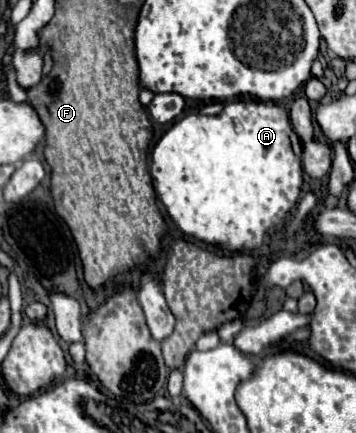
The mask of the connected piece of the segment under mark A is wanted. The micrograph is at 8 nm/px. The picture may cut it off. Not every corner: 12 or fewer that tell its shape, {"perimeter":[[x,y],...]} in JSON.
{"perimeter":[[275,103],[187,115],[151,151],[173,223],[257,249],[301,145]]}

